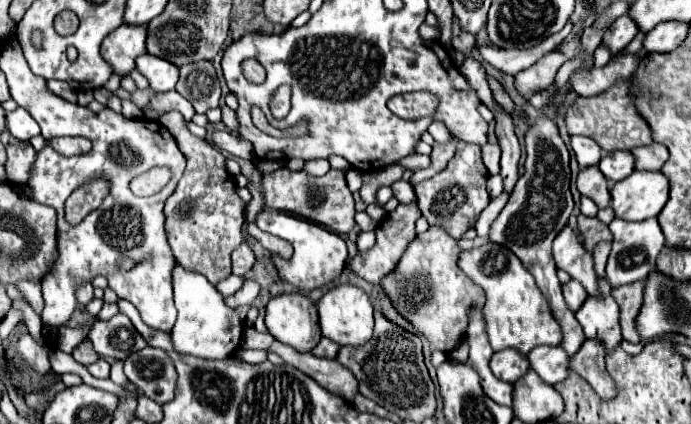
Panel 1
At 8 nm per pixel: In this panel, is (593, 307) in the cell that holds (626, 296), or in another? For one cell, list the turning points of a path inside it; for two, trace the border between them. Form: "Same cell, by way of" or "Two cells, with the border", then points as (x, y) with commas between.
Two cells, with the border (611, 289), (611, 295), (614, 297), (614, 300), (618, 303), (619, 306), (619, 323), (621, 324), (621, 335), (623, 339)

